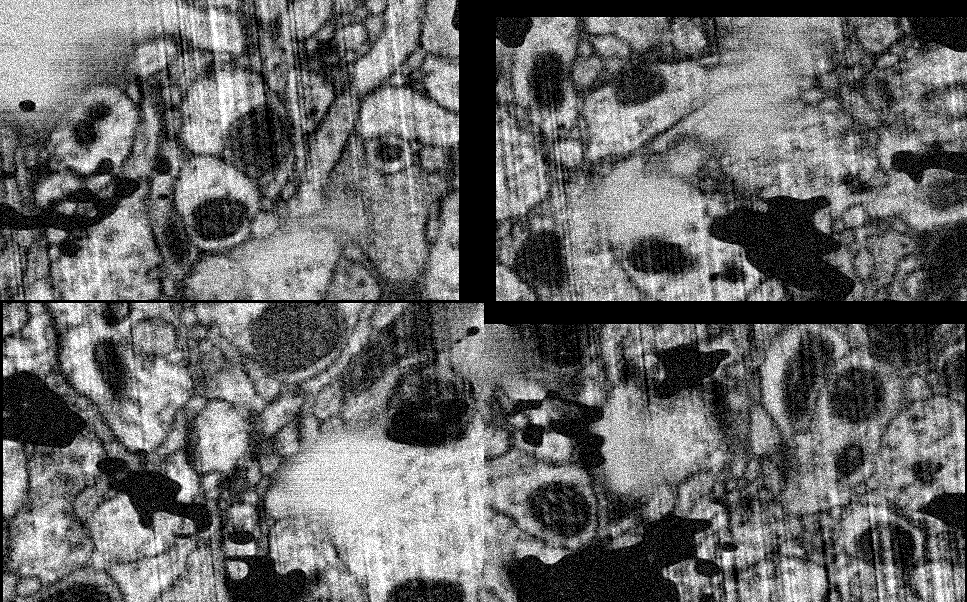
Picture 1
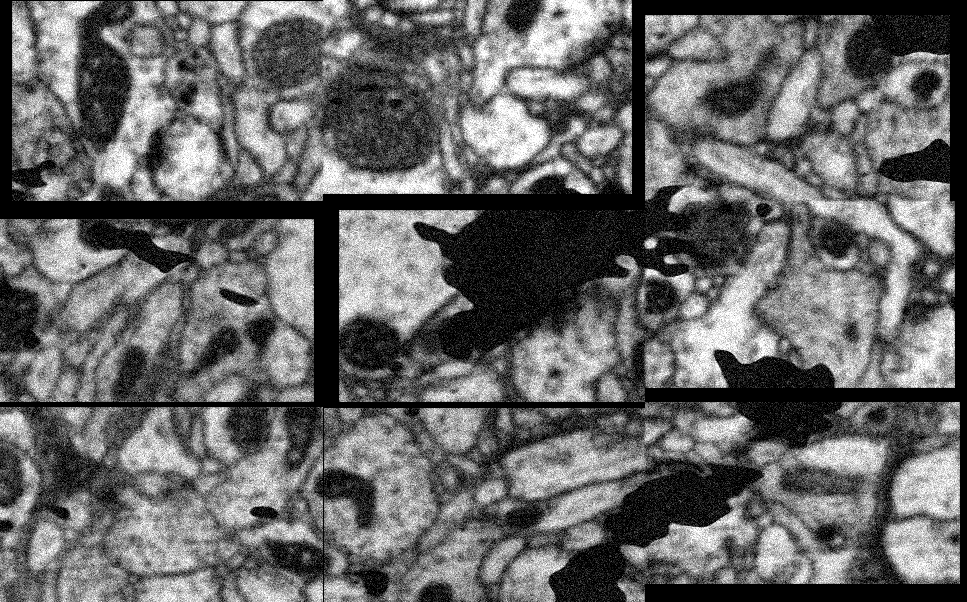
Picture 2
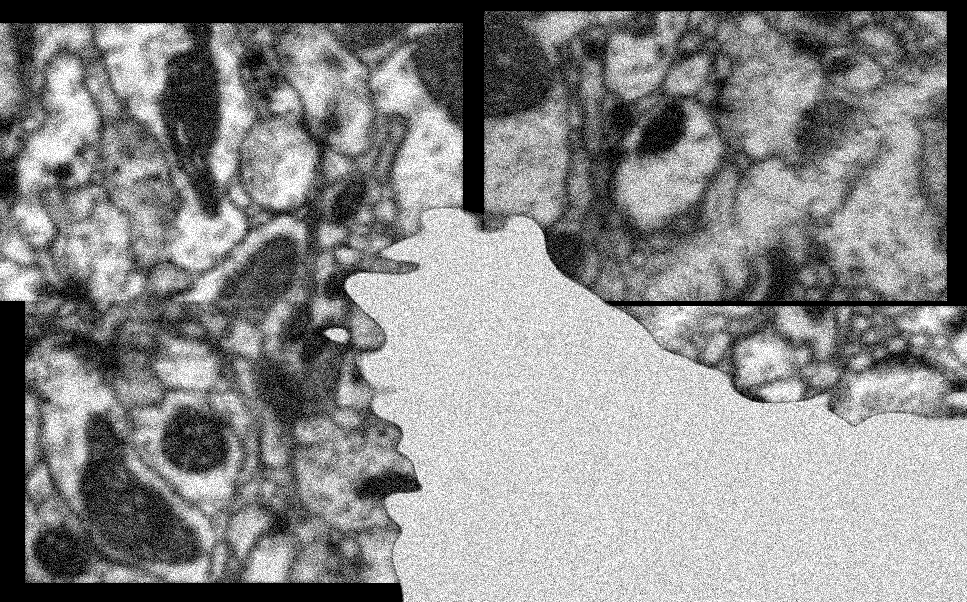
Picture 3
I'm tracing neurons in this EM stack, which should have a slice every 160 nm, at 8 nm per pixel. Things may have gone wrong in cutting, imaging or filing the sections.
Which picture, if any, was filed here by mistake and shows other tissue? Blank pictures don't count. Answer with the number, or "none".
none

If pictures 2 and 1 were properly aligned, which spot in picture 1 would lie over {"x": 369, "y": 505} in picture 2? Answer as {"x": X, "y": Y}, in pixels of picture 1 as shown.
{"x": 928, "y": 481}

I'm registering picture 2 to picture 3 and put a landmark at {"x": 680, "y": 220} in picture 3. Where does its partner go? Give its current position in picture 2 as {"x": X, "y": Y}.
{"x": 567, "y": 315}

